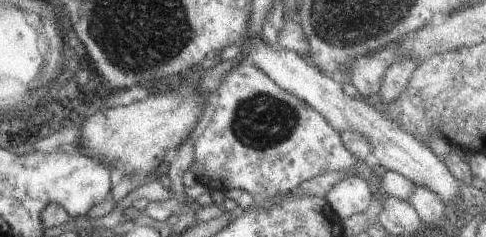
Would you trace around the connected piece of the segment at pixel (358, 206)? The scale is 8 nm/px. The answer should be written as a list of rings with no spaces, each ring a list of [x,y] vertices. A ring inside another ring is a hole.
[[[344,177],[339,183],[332,186],[323,196],[327,205],[342,220],[350,215],[371,209],[373,190],[360,177]]]

